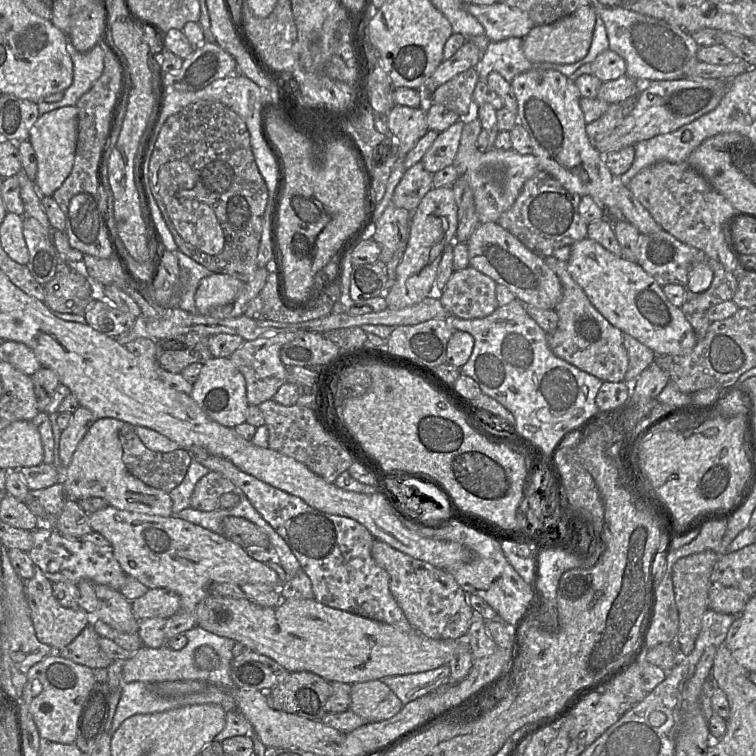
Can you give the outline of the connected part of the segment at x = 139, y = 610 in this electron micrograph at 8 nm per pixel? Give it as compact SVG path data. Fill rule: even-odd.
M150 588L131 602L134 616L139 620L148 618L169 619L180 610L180 597L165 588Z

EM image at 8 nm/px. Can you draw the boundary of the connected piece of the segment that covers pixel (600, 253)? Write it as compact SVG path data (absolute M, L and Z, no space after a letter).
M587 237L570 246L567 267L573 280L611 325L650 348L657 356L682 355L694 348L698 337L682 310L667 299L662 287L638 263L614 255Z

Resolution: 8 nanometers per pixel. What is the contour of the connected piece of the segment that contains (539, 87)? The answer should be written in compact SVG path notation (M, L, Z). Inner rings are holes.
M531 69L517 75L510 85L515 94L518 111L517 121L527 130L533 154L537 157L540 171L545 171L557 179L568 191L581 197L591 196L605 211L606 217L612 222L623 218L614 194L614 186L618 177L612 174L602 155L591 143L586 133L586 121L580 106L581 94L575 81L556 69Z

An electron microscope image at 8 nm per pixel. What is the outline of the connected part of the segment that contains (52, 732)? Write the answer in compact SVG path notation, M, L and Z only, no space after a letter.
M54 654L33 665L22 691L39 736L43 742L73 744L83 703L95 684L93 669Z

